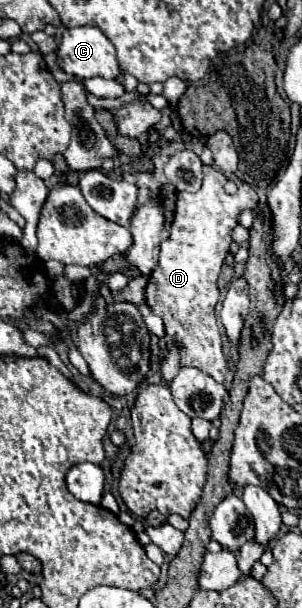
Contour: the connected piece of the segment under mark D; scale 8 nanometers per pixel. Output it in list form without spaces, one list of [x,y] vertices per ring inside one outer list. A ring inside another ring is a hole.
[[[203,166],[203,186],[193,194],[177,194],[175,220],[169,238],[161,242],[159,264],[147,284],[147,304],[167,326],[167,334],[161,338],[163,354],[169,352],[171,340],[175,338],[181,350],[181,366],[205,370],[215,382],[223,382],[227,372],[215,318],[215,304],[219,302],[217,278],[233,242],[231,230],[239,224],[239,214],[245,208],[251,210],[257,206],[257,192],[249,184],[241,184],[235,194],[227,194],[223,190],[225,182],[227,176],[221,170]]]

